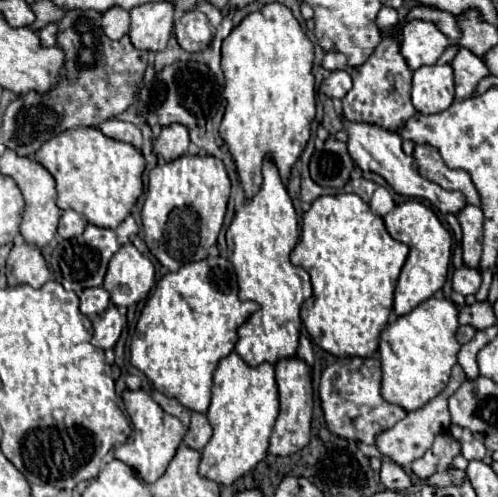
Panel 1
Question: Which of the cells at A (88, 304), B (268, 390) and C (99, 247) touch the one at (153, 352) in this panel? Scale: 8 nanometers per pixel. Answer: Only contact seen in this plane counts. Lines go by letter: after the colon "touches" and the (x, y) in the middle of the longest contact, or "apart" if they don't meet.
A: apart
B: touches (212, 378)
C: apart

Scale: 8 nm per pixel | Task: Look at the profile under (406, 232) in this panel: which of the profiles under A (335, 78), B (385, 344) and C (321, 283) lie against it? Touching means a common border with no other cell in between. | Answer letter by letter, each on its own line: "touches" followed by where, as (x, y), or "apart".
A: apart
B: touches (416, 305)
C: touches (402, 265)

